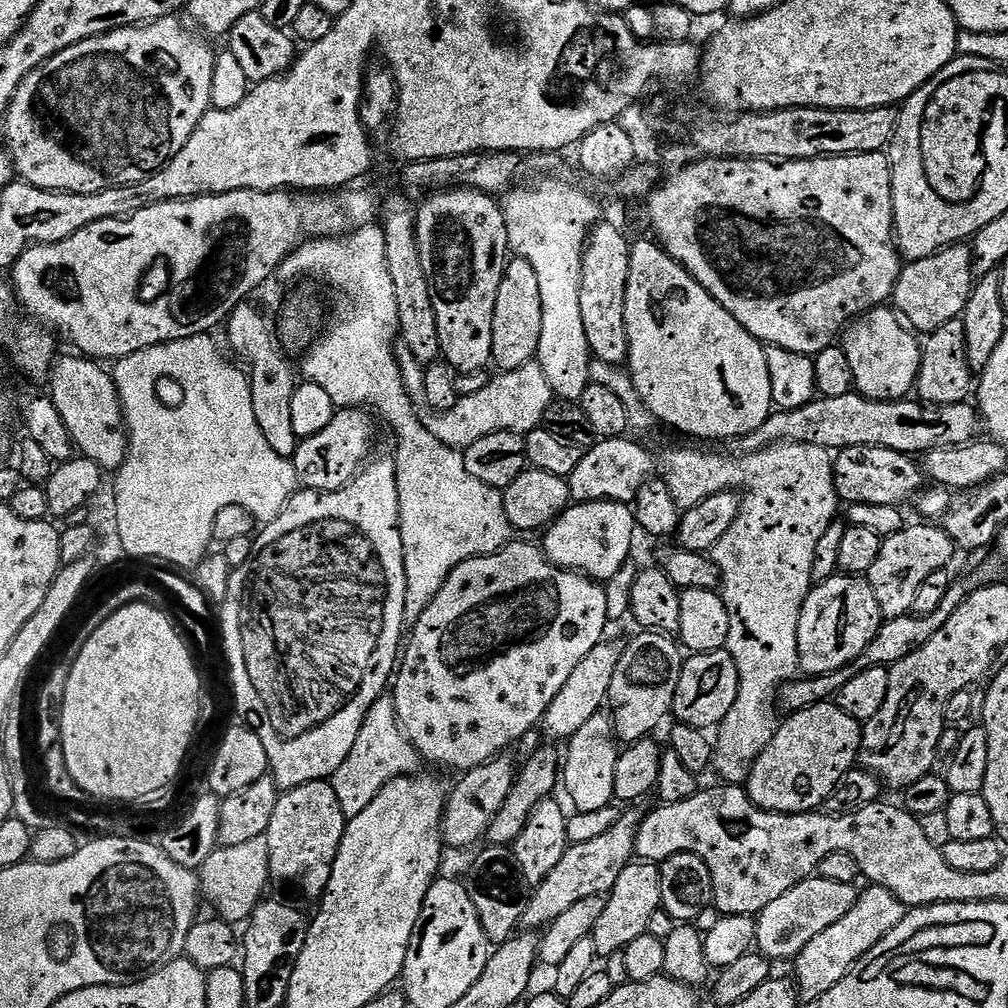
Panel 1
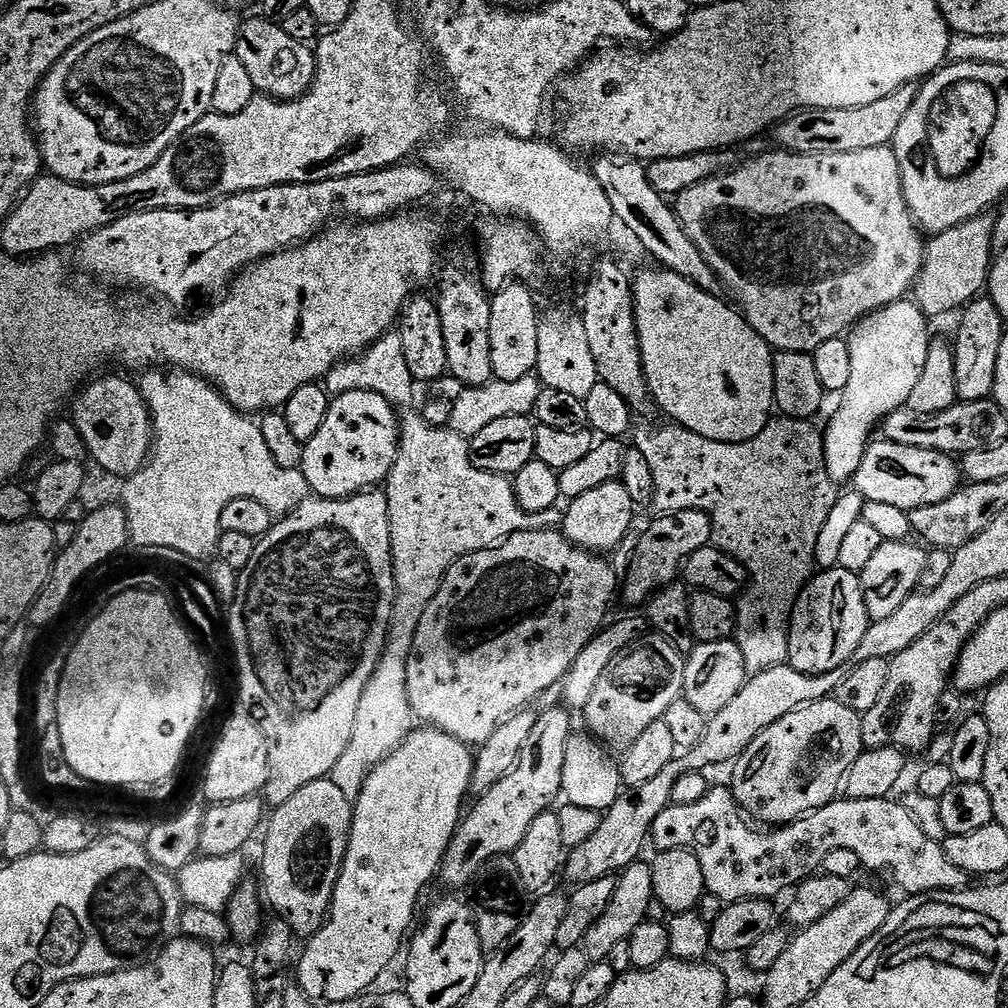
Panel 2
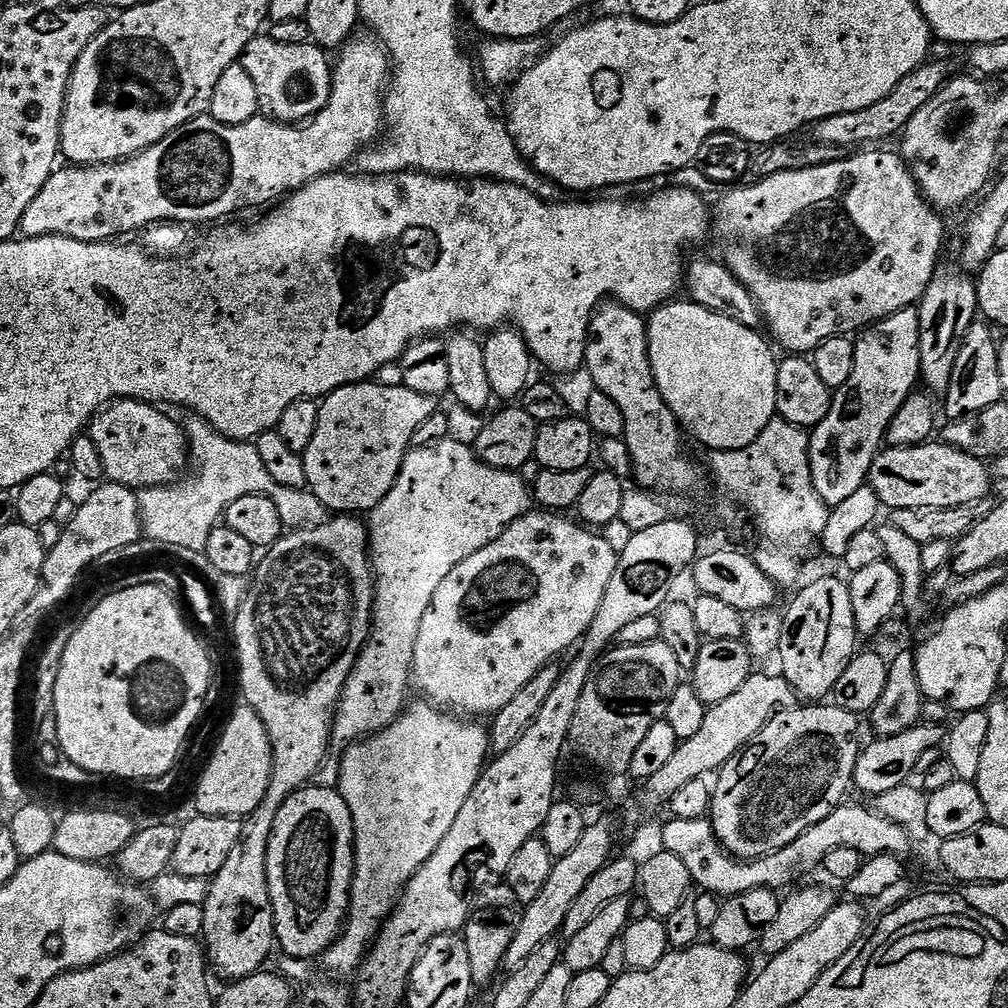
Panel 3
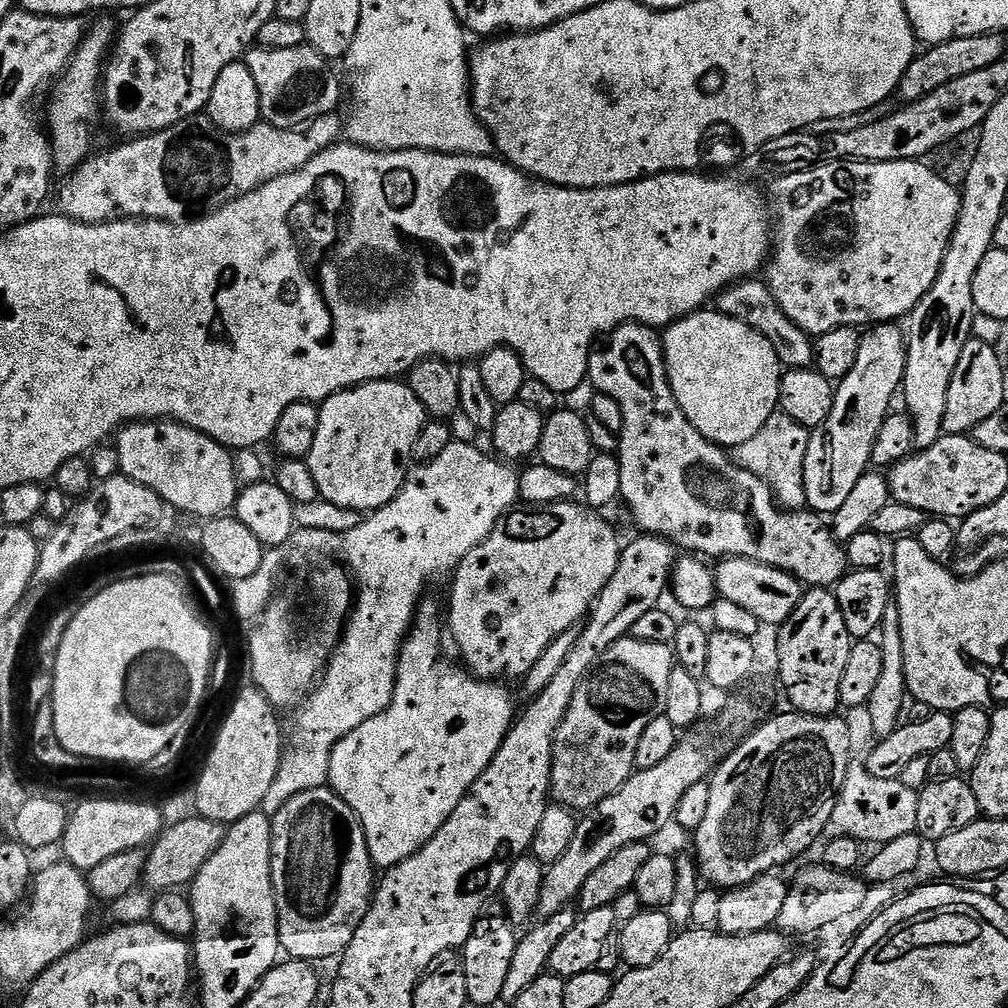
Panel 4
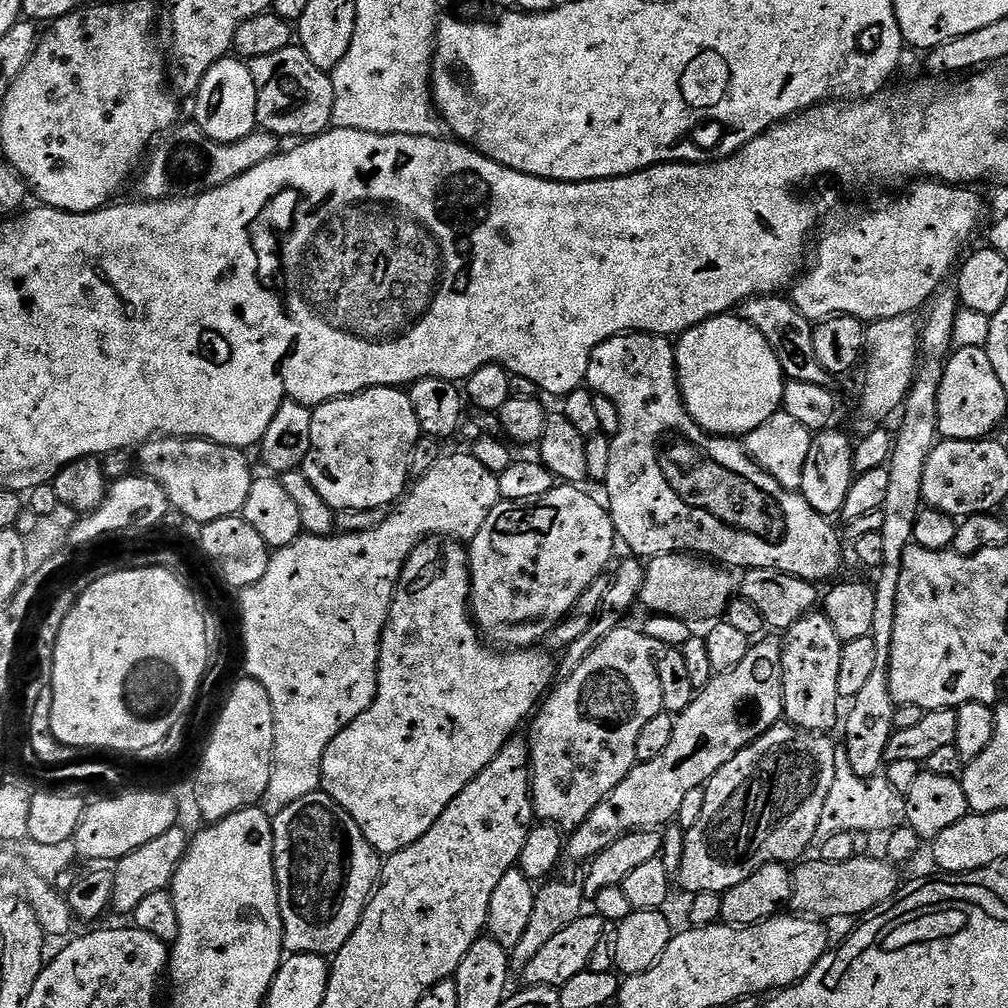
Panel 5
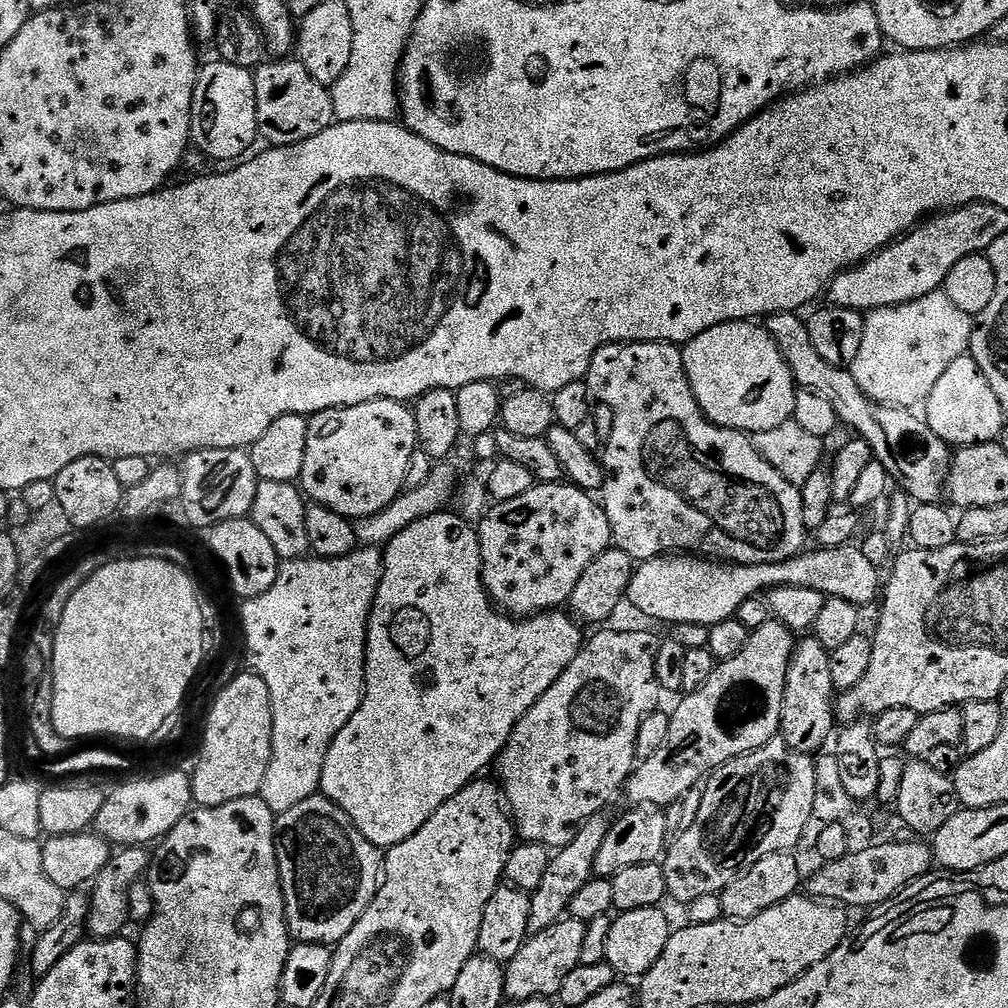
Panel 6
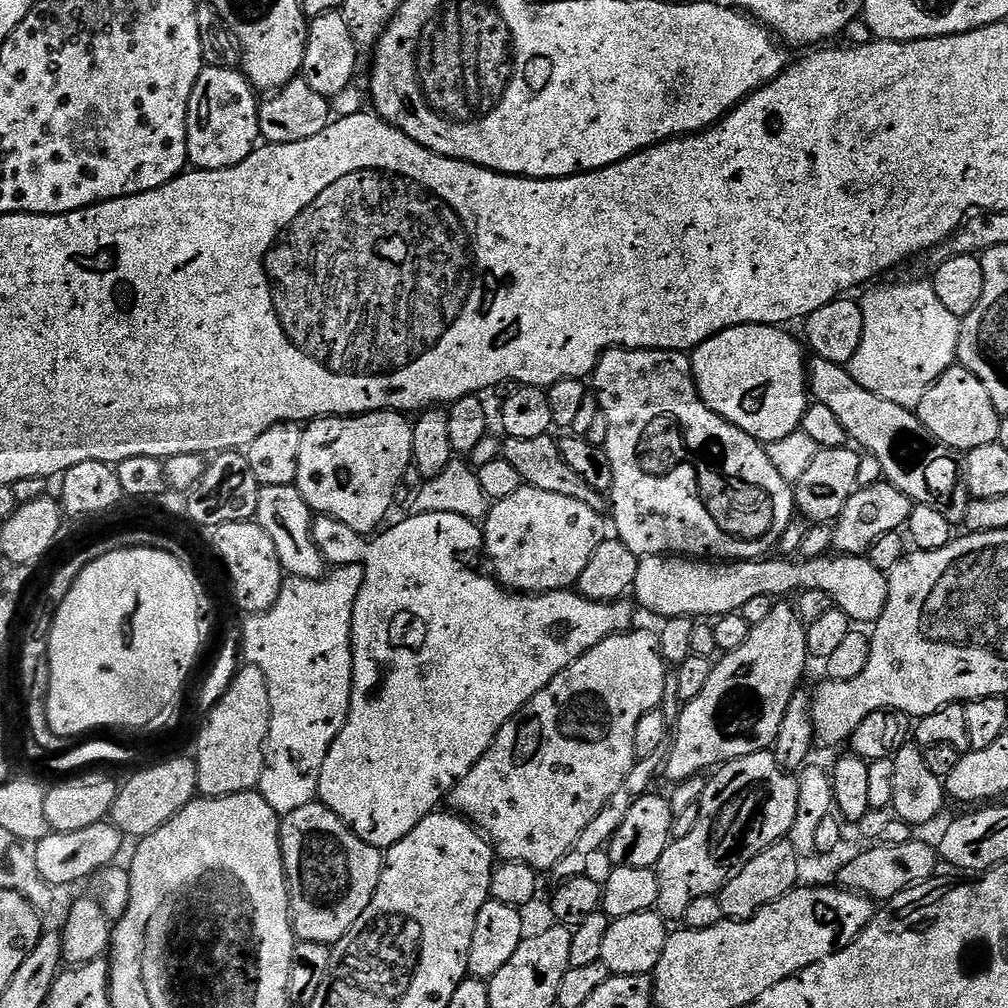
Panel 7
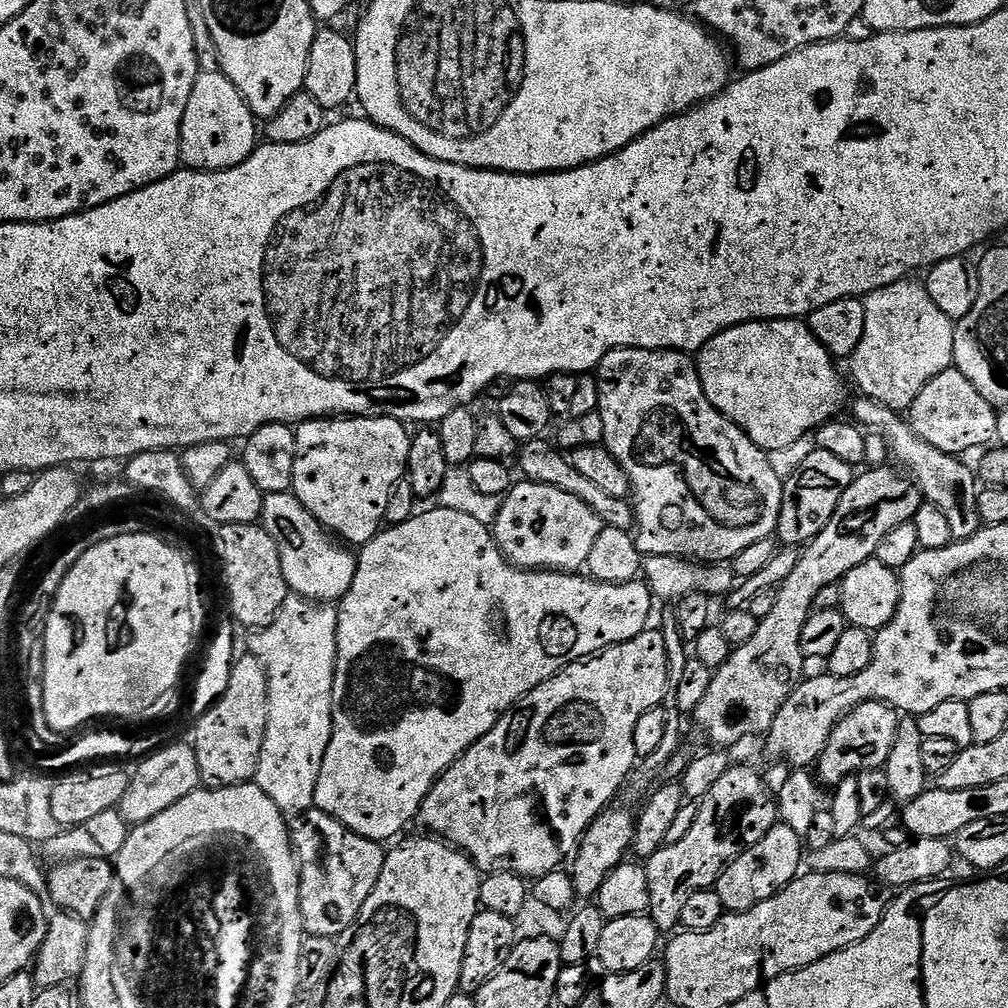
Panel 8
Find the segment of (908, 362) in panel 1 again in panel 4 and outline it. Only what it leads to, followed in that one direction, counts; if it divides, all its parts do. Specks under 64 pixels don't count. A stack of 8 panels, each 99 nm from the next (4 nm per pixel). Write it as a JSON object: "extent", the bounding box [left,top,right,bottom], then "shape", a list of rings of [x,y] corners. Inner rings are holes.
{"extent":[803,322,905,516],"shape":[[[890,322],[873,325],[863,333],[853,369],[835,387],[828,418],[809,433],[803,478],[811,511],[831,516],[850,498],[855,483],[869,469],[878,430],[891,413],[892,400],[903,385],[905,346],[903,329]]]}

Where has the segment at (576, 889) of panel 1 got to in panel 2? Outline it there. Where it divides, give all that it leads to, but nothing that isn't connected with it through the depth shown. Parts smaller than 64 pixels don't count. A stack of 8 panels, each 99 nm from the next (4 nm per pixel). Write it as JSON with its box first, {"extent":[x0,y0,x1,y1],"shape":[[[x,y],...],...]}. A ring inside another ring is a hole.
{"extent":[562,768,678,886],"shape":[[[672,768],[662,770],[658,778],[652,778],[641,788],[635,789],[634,795],[621,794],[608,811],[600,818],[600,825],[582,846],[567,853],[566,863],[562,868],[563,879],[568,879],[572,886],[581,886],[607,876],[616,876],[641,859],[640,851],[649,843],[650,833],[658,814],[672,804],[672,791],[678,779]]]}

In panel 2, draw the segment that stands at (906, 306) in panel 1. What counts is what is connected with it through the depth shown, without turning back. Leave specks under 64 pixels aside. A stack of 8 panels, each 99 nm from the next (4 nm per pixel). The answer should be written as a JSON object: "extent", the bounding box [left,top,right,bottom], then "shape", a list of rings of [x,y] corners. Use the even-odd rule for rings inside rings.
{"extent":[912,215,996,318],"shape":[[[993,215],[975,216],[950,230],[937,233],[926,244],[923,268],[913,285],[912,296],[929,318],[963,309],[977,299],[987,287],[994,259],[993,232],[996,219]]]}

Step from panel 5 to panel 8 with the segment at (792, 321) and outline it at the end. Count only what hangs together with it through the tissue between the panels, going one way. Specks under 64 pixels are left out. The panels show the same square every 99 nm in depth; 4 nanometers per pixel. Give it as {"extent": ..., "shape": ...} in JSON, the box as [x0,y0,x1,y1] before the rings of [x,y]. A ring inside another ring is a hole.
{"extent":[851,398,982,541],"shape":[[[860,398],[856,405],[851,405],[855,423],[860,426],[868,425],[873,432],[880,432],[888,440],[888,447],[897,465],[903,466],[910,473],[920,488],[920,495],[927,503],[936,504],[946,514],[950,522],[953,541],[965,540],[974,533],[979,532],[982,521],[979,514],[978,476],[963,464],[960,456],[951,456],[938,446],[930,446],[913,430],[911,423],[899,411],[888,409],[876,400]],[[904,418],[904,420],[903,420]],[[900,463],[900,464],[899,464]],[[908,468],[909,469],[908,469]],[[912,471],[912,472],[911,472]]]}

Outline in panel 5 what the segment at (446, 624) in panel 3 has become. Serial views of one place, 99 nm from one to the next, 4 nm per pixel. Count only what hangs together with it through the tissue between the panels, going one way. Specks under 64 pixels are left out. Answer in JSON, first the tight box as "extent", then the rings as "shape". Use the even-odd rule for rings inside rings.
{"extent":[470,486,618,650],"shape":[[[556,486],[531,506],[508,506],[505,512],[497,506],[470,542],[470,615],[489,645],[500,650],[528,650],[539,645],[536,643],[572,611],[584,591],[605,575],[604,567],[611,562],[612,551],[618,548],[616,527],[607,507],[580,491],[584,490],[576,486]]]}

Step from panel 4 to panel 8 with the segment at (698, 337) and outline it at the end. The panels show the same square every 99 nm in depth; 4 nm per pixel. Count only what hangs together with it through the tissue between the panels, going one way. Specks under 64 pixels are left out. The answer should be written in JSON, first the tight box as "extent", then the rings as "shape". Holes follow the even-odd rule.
{"extent":[696,318,849,453],"shape":[[[800,318],[790,320],[751,320],[745,324],[728,328],[724,332],[718,333],[714,338],[710,338],[710,342],[706,342],[706,346],[700,349],[696,360],[696,368],[700,372],[702,390],[706,390],[706,398],[710,398],[710,402],[725,418],[734,421],[759,448],[763,448],[767,453],[782,450],[782,446],[790,446],[793,442],[798,442],[798,438],[815,433],[824,424],[835,421],[841,415],[839,412],[843,410],[844,403],[846,403],[845,408],[849,403],[848,388],[844,385],[844,380],[840,377],[836,364],[837,361],[826,350],[826,346],[822,346],[822,342],[818,342],[818,338],[814,338],[814,334],[808,329],[807,323]]]}

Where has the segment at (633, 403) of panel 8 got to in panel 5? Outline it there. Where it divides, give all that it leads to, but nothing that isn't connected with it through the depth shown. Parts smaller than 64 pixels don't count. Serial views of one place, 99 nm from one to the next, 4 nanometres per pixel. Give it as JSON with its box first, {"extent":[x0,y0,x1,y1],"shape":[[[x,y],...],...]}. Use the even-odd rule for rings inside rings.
{"extent":[586,334,840,582],"shape":[[[625,334],[602,342],[592,352],[588,363],[586,384],[596,396],[604,396],[610,402],[614,402],[614,406],[618,406],[620,429],[618,434],[611,437],[610,440],[610,470],[602,484],[603,487],[608,487],[606,507],[612,517],[612,524],[616,527],[619,543],[623,547],[625,544],[632,551],[629,553],[640,558],[671,556],[673,554],[699,554],[701,557],[709,556],[709,558],[704,557],[709,561],[719,562],[721,565],[729,564],[732,568],[740,568],[739,570],[769,568],[772,572],[785,572],[787,576],[797,576],[798,579],[809,582],[828,579],[831,581],[833,579],[831,576],[840,568],[840,536],[832,529],[833,521],[814,511],[799,491],[783,488],[768,472],[764,472],[758,465],[753,464],[747,452],[735,439],[717,438],[700,431],[699,426],[693,422],[690,414],[684,409],[684,400],[680,396],[680,381],[676,378],[676,350],[669,337]]]}

